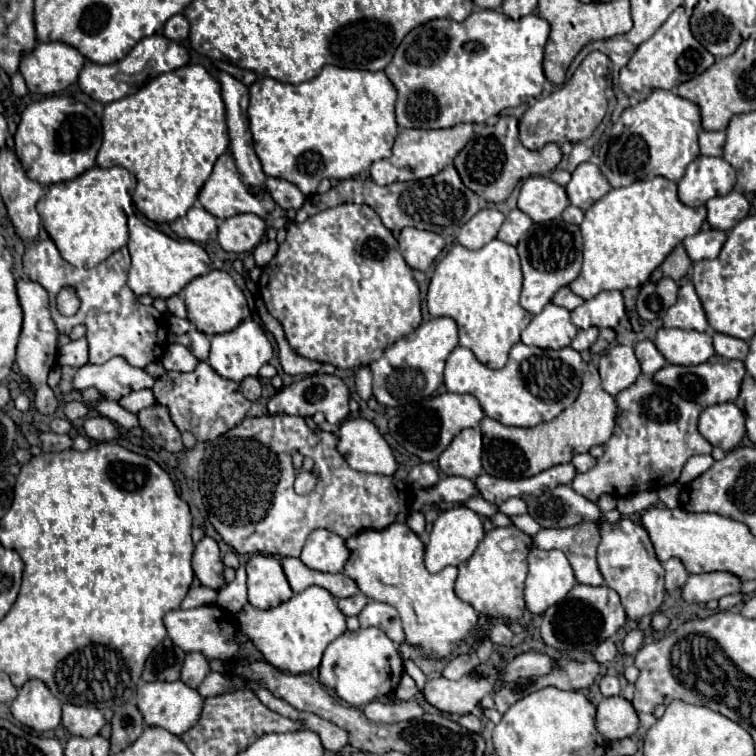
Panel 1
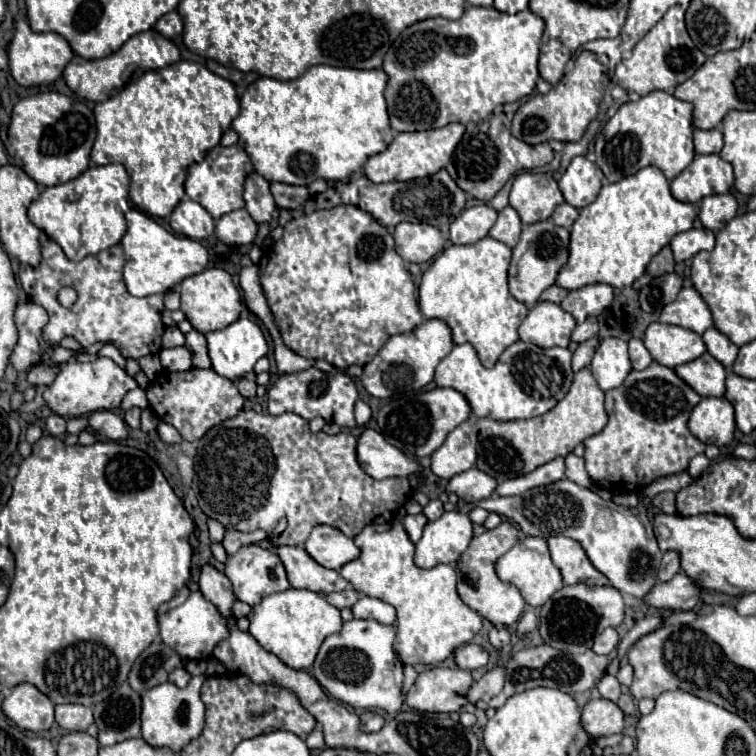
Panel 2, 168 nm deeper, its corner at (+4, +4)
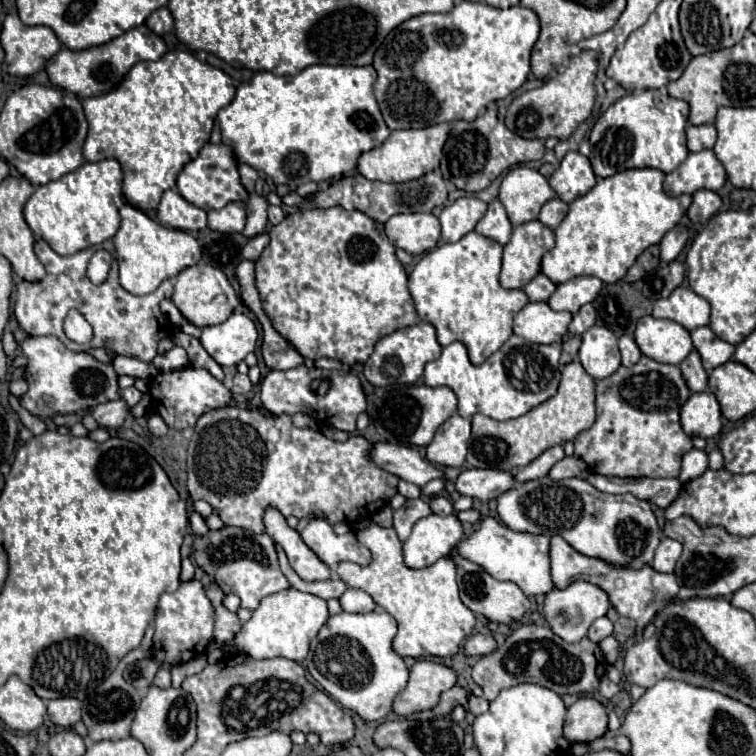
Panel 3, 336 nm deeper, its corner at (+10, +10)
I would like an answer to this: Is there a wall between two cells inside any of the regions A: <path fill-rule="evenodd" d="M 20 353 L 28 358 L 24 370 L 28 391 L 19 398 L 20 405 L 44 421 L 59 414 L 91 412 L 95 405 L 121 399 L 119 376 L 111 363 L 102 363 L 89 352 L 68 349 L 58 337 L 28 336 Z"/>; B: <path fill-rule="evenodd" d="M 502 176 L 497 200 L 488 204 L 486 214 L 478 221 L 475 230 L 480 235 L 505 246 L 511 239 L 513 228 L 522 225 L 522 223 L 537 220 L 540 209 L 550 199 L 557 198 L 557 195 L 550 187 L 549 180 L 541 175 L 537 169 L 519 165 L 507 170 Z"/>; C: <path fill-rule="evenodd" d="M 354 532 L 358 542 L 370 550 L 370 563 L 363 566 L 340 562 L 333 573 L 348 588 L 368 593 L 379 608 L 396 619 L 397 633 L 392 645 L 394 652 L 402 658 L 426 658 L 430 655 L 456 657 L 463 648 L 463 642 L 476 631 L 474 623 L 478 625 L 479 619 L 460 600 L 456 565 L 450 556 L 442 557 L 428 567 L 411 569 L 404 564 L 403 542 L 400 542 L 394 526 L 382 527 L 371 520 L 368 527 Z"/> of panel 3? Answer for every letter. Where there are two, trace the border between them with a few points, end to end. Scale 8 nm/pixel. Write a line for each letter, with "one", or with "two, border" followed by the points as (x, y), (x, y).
A: one
B: two, border (497, 200), (505, 208), (509, 222), (513, 227)
C: one

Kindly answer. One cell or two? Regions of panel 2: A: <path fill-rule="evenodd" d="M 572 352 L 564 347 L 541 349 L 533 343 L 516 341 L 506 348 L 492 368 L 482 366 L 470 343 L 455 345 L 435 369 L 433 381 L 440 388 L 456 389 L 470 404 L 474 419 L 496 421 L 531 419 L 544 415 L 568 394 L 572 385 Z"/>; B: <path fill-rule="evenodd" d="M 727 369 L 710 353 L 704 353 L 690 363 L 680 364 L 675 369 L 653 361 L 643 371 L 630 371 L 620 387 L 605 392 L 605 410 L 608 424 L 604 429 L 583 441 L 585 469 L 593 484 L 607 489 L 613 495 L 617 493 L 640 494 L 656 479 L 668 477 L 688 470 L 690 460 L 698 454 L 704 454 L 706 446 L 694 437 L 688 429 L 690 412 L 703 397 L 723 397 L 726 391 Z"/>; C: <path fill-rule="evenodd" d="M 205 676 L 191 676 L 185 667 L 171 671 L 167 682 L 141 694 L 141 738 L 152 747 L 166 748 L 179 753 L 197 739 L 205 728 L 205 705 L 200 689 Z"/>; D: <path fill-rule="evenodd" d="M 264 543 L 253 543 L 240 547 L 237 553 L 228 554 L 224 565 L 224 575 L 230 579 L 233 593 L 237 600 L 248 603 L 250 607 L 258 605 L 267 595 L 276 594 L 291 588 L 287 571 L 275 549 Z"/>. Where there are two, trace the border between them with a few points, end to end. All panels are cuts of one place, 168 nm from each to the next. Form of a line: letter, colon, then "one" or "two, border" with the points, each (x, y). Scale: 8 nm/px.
A: one
B: two, border (675, 369), (675, 372), (702, 398)
C: two, border (191, 676), (182, 687), (178, 687), (173, 682), (167, 682)
D: one

